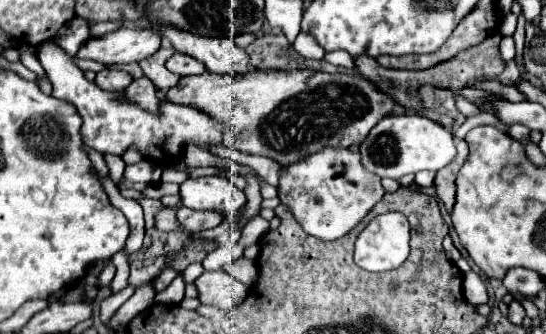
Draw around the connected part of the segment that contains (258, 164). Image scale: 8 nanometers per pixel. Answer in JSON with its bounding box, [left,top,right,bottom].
[203,146,280,187]

